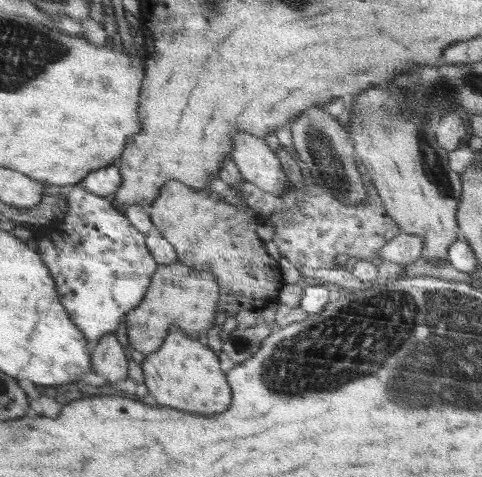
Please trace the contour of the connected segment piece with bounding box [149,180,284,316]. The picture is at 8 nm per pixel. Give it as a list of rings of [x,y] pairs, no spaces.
[[[169,180],[161,188],[160,194],[149,208],[149,217],[153,226],[165,238],[176,251],[177,259],[184,265],[204,272],[214,272],[218,280],[222,280],[222,298],[219,308],[222,314],[234,316],[242,310],[262,309],[270,302],[276,302],[276,296],[284,284],[280,274],[279,262],[268,256],[264,242],[256,236],[256,223],[258,218],[250,210],[235,207],[228,204],[224,197],[212,192],[209,188],[197,190],[182,184],[177,180]]]

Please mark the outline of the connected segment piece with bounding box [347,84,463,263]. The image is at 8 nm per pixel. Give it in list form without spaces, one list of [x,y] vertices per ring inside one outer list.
[[[388,84],[386,90],[382,90],[380,86],[370,87],[354,96],[349,116],[352,124],[347,126],[350,127],[350,136],[354,136],[353,141],[356,144],[358,158],[363,166],[368,168],[368,170],[364,168],[364,171],[374,180],[373,187],[377,189],[388,214],[400,225],[401,232],[423,238],[420,257],[424,260],[430,263],[446,261],[449,248],[455,243],[456,234],[458,234],[456,206],[458,206],[463,186],[460,186],[460,176],[448,168],[448,149],[437,140],[434,124],[428,124],[426,118],[424,120],[418,118],[418,114],[386,116],[386,114],[402,114],[398,106],[402,100],[404,100],[402,90],[394,84]]]

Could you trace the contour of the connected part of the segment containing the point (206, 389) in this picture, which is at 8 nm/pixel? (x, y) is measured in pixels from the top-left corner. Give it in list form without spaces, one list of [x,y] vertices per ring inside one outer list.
[[[174,328],[174,332],[170,332],[170,340],[166,340],[166,344],[162,344],[158,352],[146,356],[146,360],[142,362],[142,370],[148,392],[162,406],[212,416],[224,412],[232,402],[230,386],[224,372],[220,370],[218,356],[204,344],[190,340],[180,328]]]

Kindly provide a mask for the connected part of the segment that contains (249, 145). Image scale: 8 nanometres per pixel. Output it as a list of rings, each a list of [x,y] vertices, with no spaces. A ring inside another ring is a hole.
[[[239,130],[233,141],[231,157],[243,180],[253,181],[275,196],[282,196],[290,189],[276,152],[268,147],[262,137]]]

